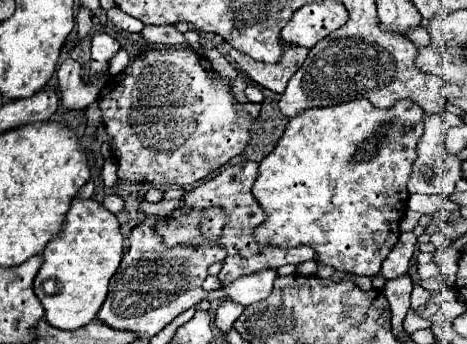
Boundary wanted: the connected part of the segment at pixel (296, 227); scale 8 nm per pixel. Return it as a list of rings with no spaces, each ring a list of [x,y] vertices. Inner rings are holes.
[[[359,98],[359,100],[351,100],[351,102],[343,102],[343,104],[333,104],[333,106],[327,106],[327,108],[307,108],[307,112],[299,112],[299,116],[293,116],[289,118],[289,124],[283,132],[283,136],[279,138],[277,146],[273,148],[271,154],[267,154],[261,164],[259,164],[259,174],[257,174],[257,180],[253,184],[253,196],[255,200],[259,202],[259,206],[263,208],[265,212],[265,220],[263,224],[259,224],[257,228],[253,228],[253,236],[255,240],[259,240],[261,244],[269,244],[269,246],[311,246],[315,248],[315,260],[319,264],[327,264],[327,266],[333,266],[341,272],[353,272],[353,274],[361,274],[361,276],[377,276],[379,270],[381,270],[381,264],[383,260],[389,256],[389,252],[393,250],[393,246],[397,244],[399,240],[399,222],[401,218],[405,216],[405,210],[407,210],[407,198],[409,198],[409,192],[405,188],[407,180],[409,180],[409,174],[411,174],[411,164],[415,162],[415,146],[417,146],[417,140],[421,138],[423,134],[423,124],[421,124],[421,118],[423,118],[423,108],[411,100],[399,100],[395,102],[395,106],[391,108],[375,108],[369,100],[365,98]],[[385,120],[391,120],[391,128],[389,132],[385,134],[385,140],[381,144],[381,154],[373,156],[369,162],[353,162],[353,154],[355,150],[377,130],[377,126],[381,126]],[[405,124],[411,124],[413,128],[407,130]]]

